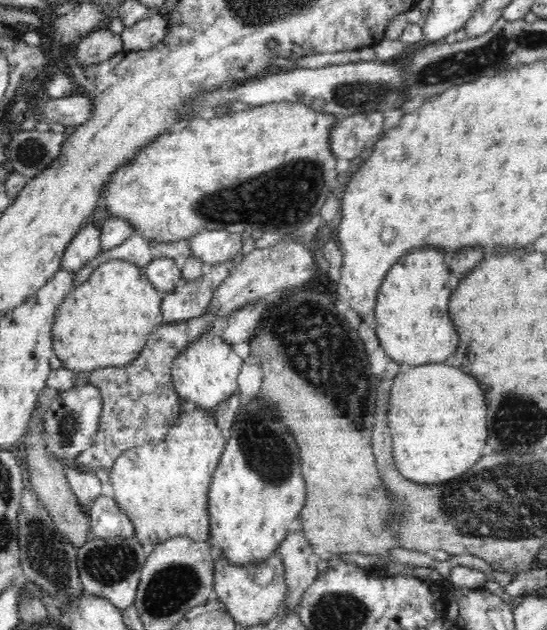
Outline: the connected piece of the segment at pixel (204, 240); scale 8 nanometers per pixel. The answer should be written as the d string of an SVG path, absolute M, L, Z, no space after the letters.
M225 230L204 231L191 237L191 254L201 258L204 267L232 260L243 247L246 235Z

